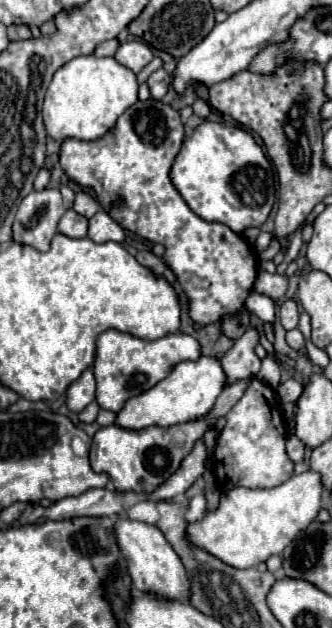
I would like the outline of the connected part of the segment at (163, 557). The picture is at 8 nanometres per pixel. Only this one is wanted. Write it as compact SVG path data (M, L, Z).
M119 518L113 524L113 534L127 562L135 592L155 592L157 596L167 596L169 600L179 600L181 596L187 596L187 574L183 572L183 564L157 526L139 520Z

